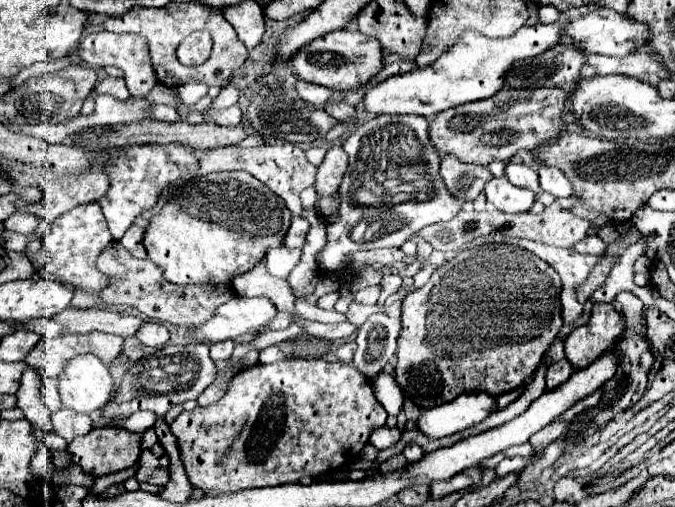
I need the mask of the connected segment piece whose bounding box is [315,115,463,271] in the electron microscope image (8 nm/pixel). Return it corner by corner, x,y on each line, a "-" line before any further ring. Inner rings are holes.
373,117
357,127
353,135
343,143
345,153
349,155
349,169
343,177
339,195
339,219
327,225
329,245
315,257
317,267
321,271
339,271
339,267
347,265
349,257
357,251
367,249
383,249
383,247
401,247
409,237
413,237
419,229
431,223
449,221
455,217
463,205
455,197
449,197
441,175
439,175
439,157
433,153
433,145
429,145
427,137
427,117
-
409,183
407,189
399,185
-
363,189
379,199
377,205
363,203
-
385,197
393,197
391,203
385,203
-
367,219
369,225
377,223
381,229
381,237
357,243
351,239
351,231
355,225

